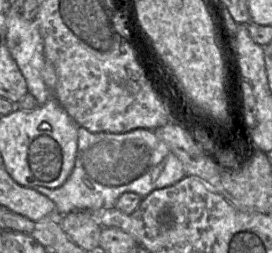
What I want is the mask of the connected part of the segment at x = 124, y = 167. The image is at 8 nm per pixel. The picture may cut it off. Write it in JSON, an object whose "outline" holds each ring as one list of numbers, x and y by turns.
{"outline":[[78,127,75,164,64,184,56,189,32,188,54,202,56,205,56,217,59,217,78,210,98,210,115,207,117,199,125,192,133,192,144,198,154,190,174,185,185,176,187,174,181,161,157,137,153,130,139,128,126,133,93,133,83,127]]}

